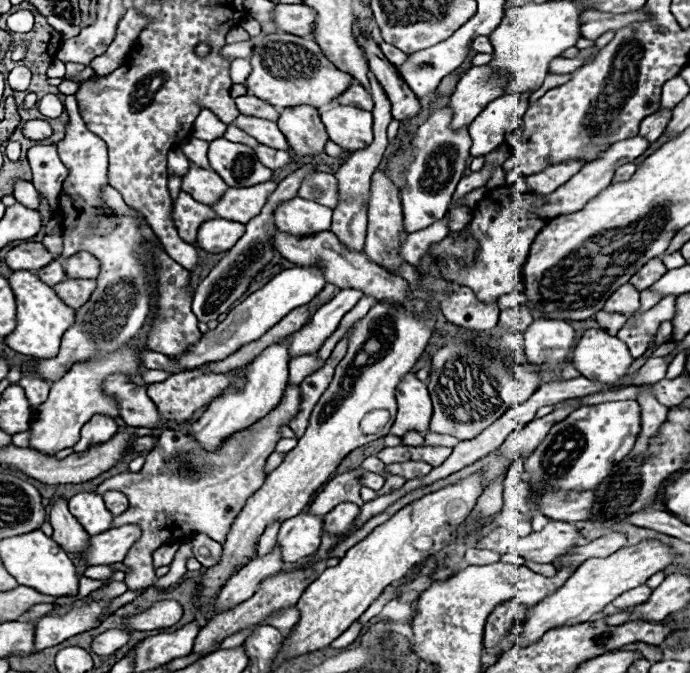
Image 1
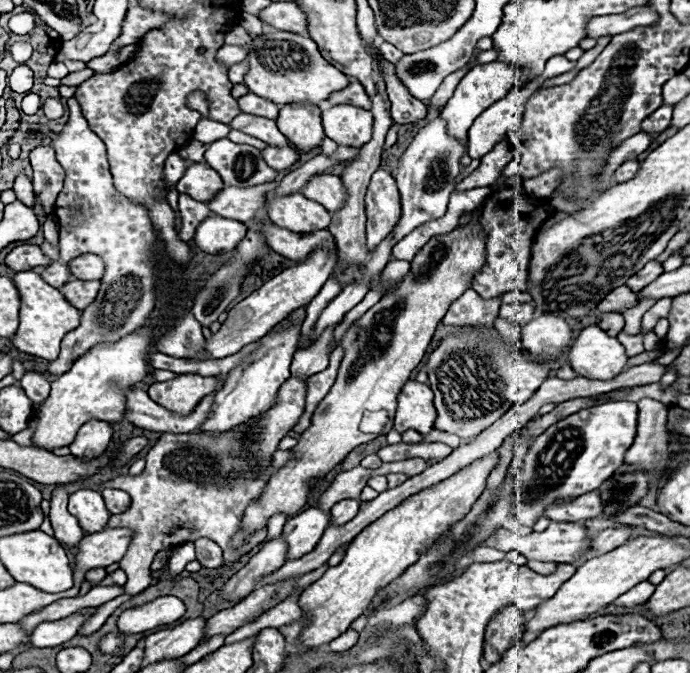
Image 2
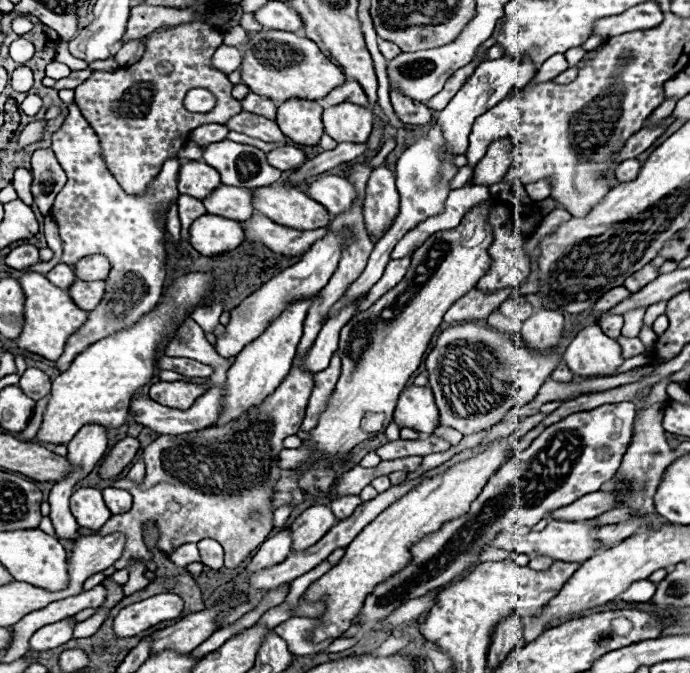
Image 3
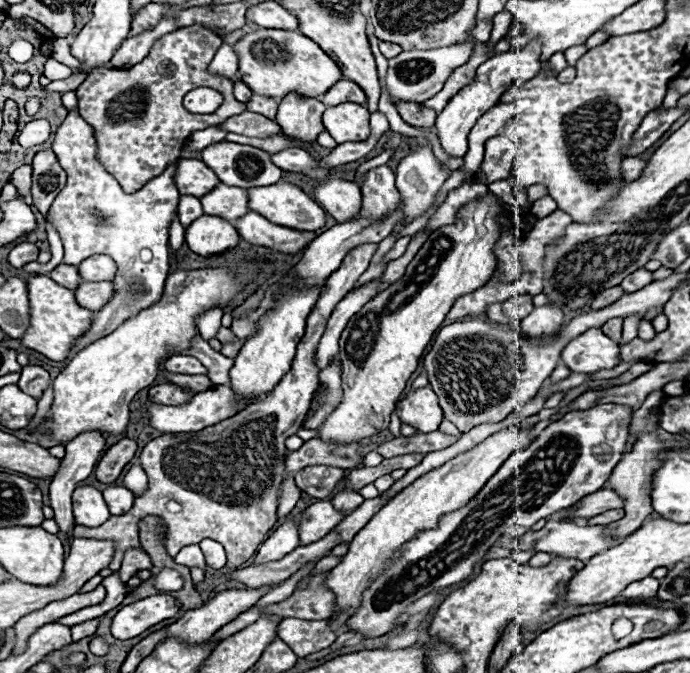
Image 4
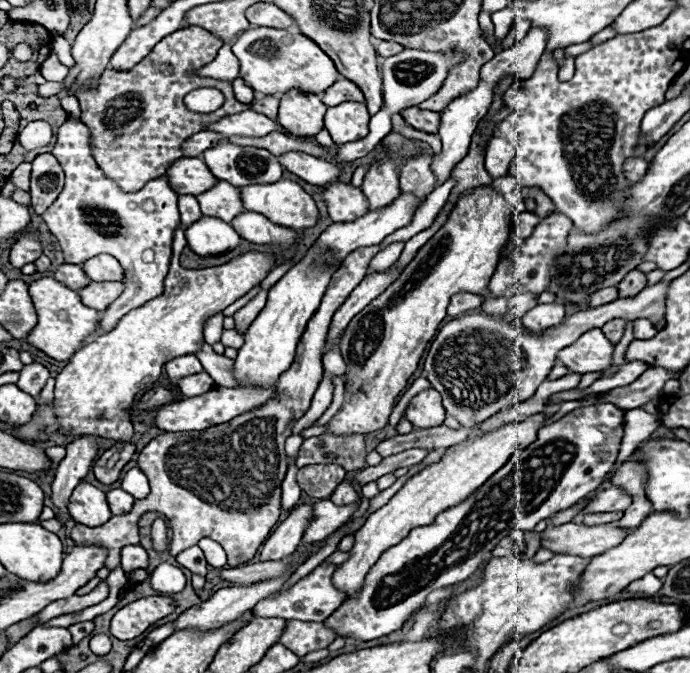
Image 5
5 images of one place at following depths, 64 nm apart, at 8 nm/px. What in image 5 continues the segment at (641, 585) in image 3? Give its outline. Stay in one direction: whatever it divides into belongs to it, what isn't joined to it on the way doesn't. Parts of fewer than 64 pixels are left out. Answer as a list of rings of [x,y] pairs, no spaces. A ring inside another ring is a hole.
[[[646,574],[644,578],[634,580],[632,584],[628,584],[626,590],[632,592],[632,594],[638,594],[636,598],[648,598],[648,596],[654,596],[660,588],[662,588],[662,580],[656,578],[654,574]]]

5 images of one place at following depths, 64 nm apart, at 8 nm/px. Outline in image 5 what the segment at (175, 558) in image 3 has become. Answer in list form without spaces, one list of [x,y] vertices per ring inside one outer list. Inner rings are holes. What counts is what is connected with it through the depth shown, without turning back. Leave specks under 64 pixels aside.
[[[192,546],[192,548],[186,548],[184,552],[180,552],[176,556],[176,562],[182,564],[184,568],[188,568],[190,572],[194,574],[200,574],[200,576],[206,576],[206,560],[204,560],[204,554],[198,546]]]

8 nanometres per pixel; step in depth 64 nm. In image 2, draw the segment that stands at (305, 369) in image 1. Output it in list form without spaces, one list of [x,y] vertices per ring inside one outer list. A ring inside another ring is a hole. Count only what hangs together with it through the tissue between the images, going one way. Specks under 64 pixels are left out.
[[[328,328],[316,342],[314,348],[308,348],[308,350],[302,350],[302,352],[296,352],[294,354],[294,360],[292,360],[292,366],[290,366],[290,372],[292,376],[300,376],[300,378],[308,378],[320,370],[324,370],[328,366],[328,346],[332,342],[332,332],[334,328]]]

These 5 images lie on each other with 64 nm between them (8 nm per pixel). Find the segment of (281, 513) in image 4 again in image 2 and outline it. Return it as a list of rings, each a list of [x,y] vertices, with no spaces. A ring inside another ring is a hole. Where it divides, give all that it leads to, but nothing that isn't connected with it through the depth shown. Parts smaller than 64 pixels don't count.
[[[276,514],[276,516],[272,516],[272,518],[268,520],[268,526],[266,526],[266,540],[264,540],[264,542],[268,542],[268,540],[280,536],[284,522],[286,522],[286,516],[284,516],[284,514]]]

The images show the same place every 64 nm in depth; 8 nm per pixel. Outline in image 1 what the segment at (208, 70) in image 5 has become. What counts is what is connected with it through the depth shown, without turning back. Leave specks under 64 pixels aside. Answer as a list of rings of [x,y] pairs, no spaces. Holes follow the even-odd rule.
[[[246,40],[246,42],[236,42],[236,44],[226,44],[220,54],[226,58],[248,58],[252,56],[252,42]]]

